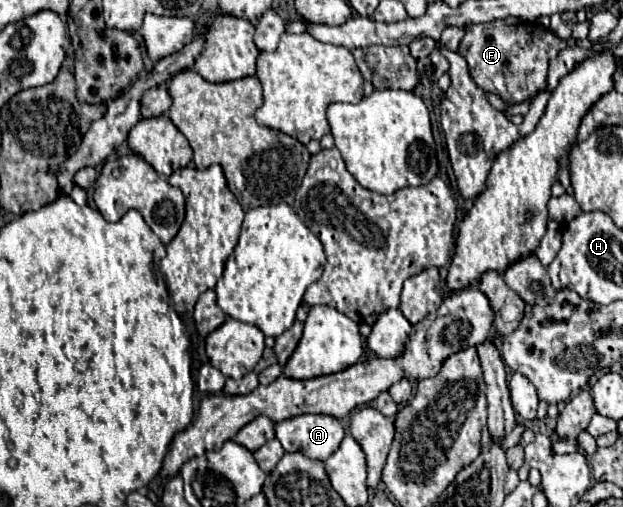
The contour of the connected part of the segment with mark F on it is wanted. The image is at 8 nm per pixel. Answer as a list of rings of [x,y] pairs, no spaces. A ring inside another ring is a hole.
[[[490,21],[482,25],[468,25],[464,29],[466,35],[460,41],[458,53],[462,53],[468,61],[472,79],[484,91],[498,93],[508,105],[532,99],[546,85],[550,57],[554,57],[558,49],[566,47],[566,41],[556,37],[550,29],[544,29],[540,23],[532,23],[532,27],[528,23],[518,23],[516,27],[510,27],[504,21]],[[496,77],[504,79],[502,85],[494,83]]]

